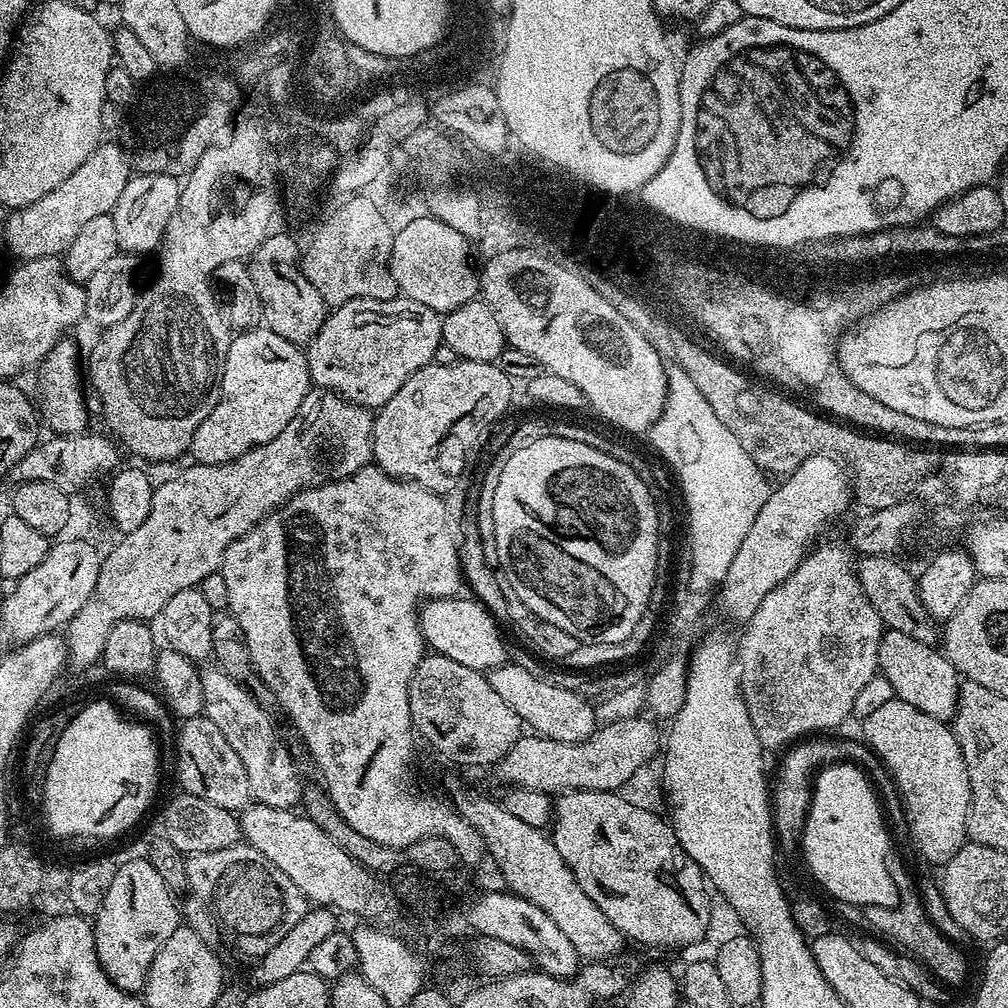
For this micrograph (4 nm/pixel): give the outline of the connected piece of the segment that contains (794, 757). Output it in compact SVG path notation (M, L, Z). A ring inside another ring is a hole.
M811 736L795 743L782 760L780 768L772 784L770 799L773 805L773 829L779 847L784 851L799 847L803 839L805 822L808 818L809 806L812 804L812 790L817 772L831 764L854 763L858 765L872 780L873 785L883 800L885 817L900 838L909 837L908 819L903 810L903 801L895 789L895 781L883 764L880 757L863 741L850 738L830 738L831 736Z

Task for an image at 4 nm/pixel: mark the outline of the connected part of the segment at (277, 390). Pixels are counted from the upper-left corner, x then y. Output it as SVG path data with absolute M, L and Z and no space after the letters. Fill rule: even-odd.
M267 326L233 335L226 354L224 373L220 375L220 401L214 410L210 410L206 422L194 430L190 456L200 466L222 466L228 460L237 459L241 452L255 450L259 444L272 443L275 436L280 436L282 430L288 428L290 418L298 414L298 406L302 406L309 391L307 358L297 345L286 342L286 338L274 334Z

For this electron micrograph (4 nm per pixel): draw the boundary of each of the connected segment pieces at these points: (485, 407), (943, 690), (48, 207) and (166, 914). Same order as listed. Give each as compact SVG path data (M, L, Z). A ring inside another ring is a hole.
M459 358L451 362L430 363L406 378L398 394L375 413L370 437L375 467L441 494L448 494L459 482L468 459L483 446L488 431L512 403L512 380L498 365Z
M888 630L880 640L878 658L879 675L886 677L890 686L894 686L896 699L922 710L922 714L930 714L930 718L935 720L948 722L955 717L962 677L943 651L910 638L910 634Z
M101 142L96 149L66 178L66 182L58 182L50 194L38 198L38 202L30 202L30 206L7 213L8 221L4 224L4 238L7 246L21 261L47 256L63 257L70 242L78 238L80 233L93 218L107 216L114 210L118 198L122 198L122 190L126 190L126 182L130 179L130 156L127 156L116 144Z
M140 858L121 863L114 874L114 882L110 882L110 890L106 890L106 898L94 917L98 962L102 970L106 970L110 982L114 982L114 986L124 992L143 993L148 971L154 962L154 954L162 950L166 938L170 938L170 934L174 934L174 930L181 927L181 924L182 915L177 897L166 886L166 882L162 882L162 877L154 870L154 866L150 866L148 859Z

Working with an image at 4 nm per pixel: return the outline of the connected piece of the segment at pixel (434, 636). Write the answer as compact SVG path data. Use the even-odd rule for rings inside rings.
M475 598L460 599L430 600L421 607L420 629L424 643L433 653L454 658L454 662L462 662L462 666L487 673L509 659L509 649L500 637L497 617Z

